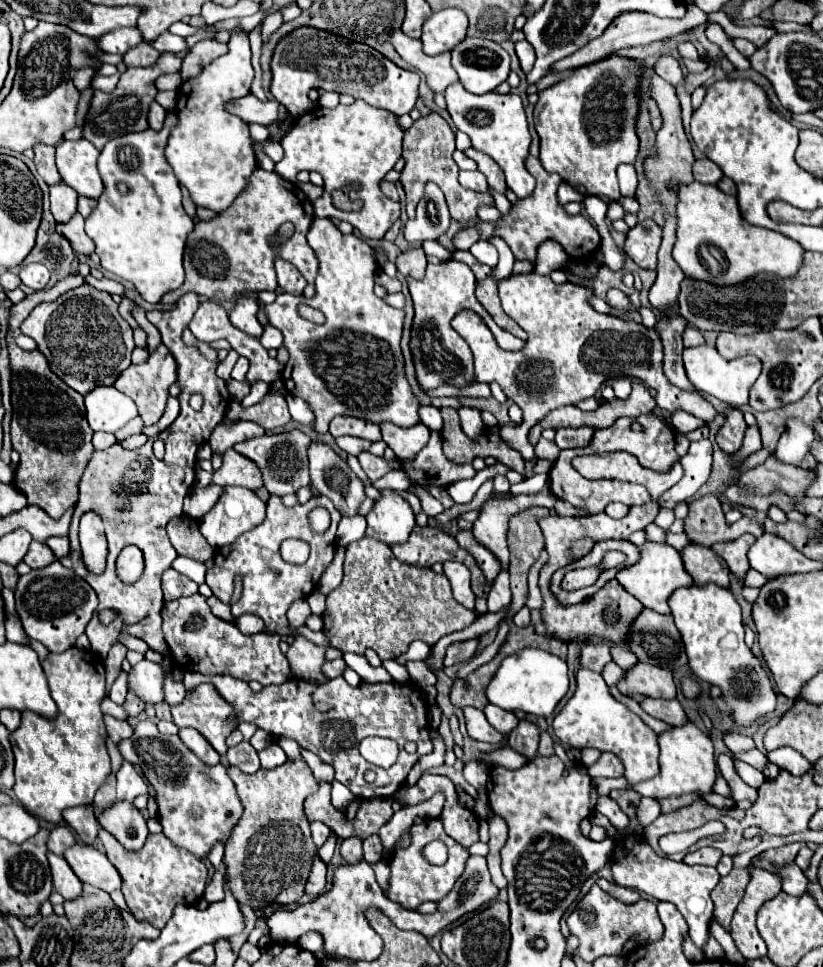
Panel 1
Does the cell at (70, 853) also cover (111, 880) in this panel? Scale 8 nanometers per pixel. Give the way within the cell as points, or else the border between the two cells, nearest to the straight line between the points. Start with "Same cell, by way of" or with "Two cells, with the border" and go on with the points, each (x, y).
Same cell, by way of (92, 861)

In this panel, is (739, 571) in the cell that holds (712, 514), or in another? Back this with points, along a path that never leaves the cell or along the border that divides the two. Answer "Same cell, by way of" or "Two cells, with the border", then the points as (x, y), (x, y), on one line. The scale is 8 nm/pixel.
Two cells, with the border (711, 547), (719, 542), (736, 540), (739, 536), (746, 533), (752, 534), (756, 539)

